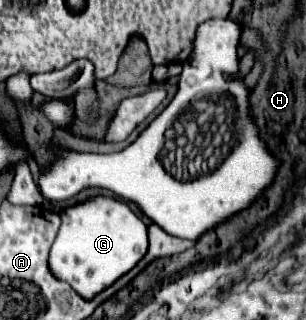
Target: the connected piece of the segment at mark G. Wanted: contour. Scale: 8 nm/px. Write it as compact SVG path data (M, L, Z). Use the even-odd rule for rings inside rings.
M92 196L62 212L62 226L50 250L50 270L82 298L92 298L134 268L146 248L148 228L126 202L110 196Z

